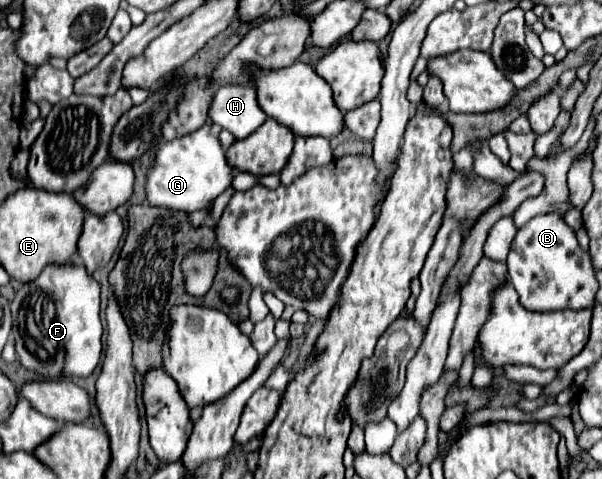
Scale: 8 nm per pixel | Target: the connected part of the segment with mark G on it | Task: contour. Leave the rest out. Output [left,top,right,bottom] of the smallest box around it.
[144,122,234,212]

